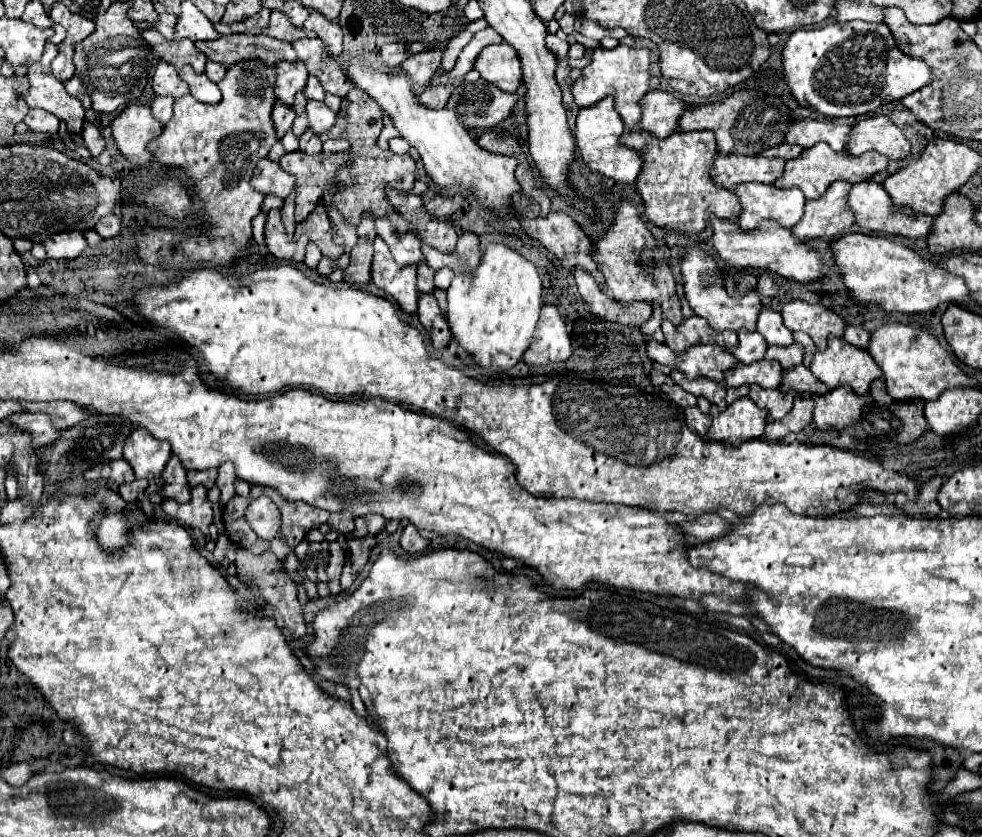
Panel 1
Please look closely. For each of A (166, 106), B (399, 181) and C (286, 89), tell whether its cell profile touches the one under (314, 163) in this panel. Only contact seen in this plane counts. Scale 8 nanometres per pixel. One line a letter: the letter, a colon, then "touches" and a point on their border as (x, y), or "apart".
A: apart
B: touches (337, 176)
C: apart

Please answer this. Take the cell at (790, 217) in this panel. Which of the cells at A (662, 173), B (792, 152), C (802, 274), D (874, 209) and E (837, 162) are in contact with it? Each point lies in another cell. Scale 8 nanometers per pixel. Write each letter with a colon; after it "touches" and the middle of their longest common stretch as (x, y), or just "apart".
A: touches (740, 204)
B: apart
C: touches (761, 222)
D: apart
E: touches (791, 187)

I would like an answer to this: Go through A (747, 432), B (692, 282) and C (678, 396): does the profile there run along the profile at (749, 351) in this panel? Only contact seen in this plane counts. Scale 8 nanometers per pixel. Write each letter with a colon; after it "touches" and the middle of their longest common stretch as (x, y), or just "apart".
A: apart
B: touches (747, 329)
C: apart

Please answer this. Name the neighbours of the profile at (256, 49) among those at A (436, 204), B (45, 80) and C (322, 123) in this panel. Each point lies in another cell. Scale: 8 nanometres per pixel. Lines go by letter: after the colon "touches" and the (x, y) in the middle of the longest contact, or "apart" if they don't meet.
A: apart
B: apart
C: apart

